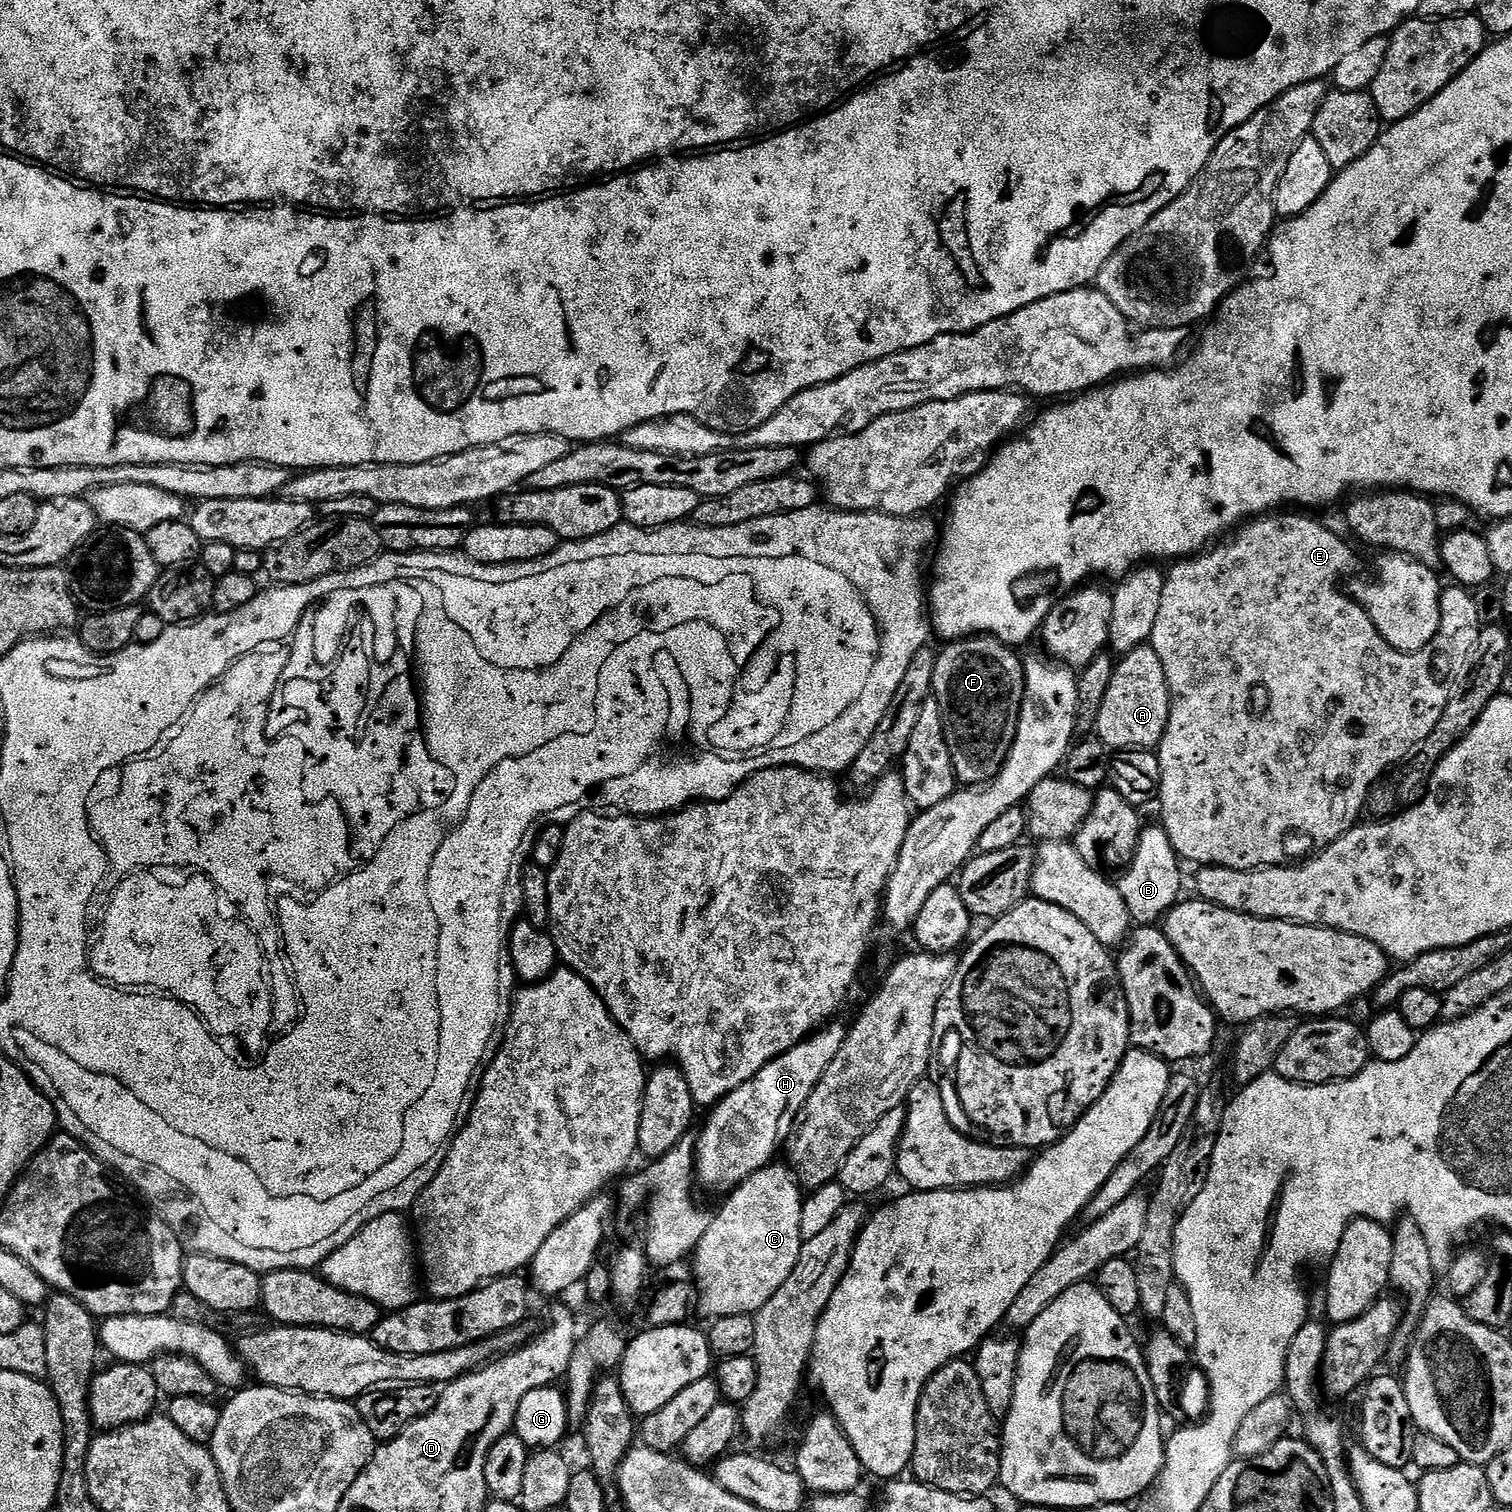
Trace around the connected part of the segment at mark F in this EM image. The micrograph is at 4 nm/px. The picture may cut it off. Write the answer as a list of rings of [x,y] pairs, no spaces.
[[[995,636],[965,638],[939,649],[934,666],[932,696],[942,710],[946,746],[950,746],[950,758],[961,785],[987,785],[1000,773],[1000,767],[1006,762],[1016,740],[1020,707],[1024,701],[1024,660],[1012,652],[1015,651]]]

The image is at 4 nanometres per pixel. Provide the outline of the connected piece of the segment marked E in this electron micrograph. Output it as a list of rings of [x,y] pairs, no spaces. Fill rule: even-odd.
[[[1269,514],[1247,521],[1215,546],[1175,561],[1164,578],[1162,606],[1158,610],[1158,619],[1154,621],[1154,634],[1150,641],[1154,654],[1158,654],[1158,659],[1162,661],[1162,670],[1166,670],[1166,682],[1172,699],[1166,734],[1158,745],[1158,805],[1160,816],[1164,819],[1161,820],[1162,827],[1177,857],[1184,862],[1189,860],[1195,866],[1234,870],[1280,866],[1287,861],[1284,860],[1287,856],[1296,856],[1299,852],[1311,853],[1317,846],[1332,844],[1355,828],[1365,811],[1367,792],[1372,784],[1389,771],[1391,764],[1399,760],[1401,763],[1414,750],[1414,746],[1421,744],[1430,730],[1434,730],[1438,718],[1442,718],[1453,679],[1481,630],[1473,593],[1459,586],[1445,587],[1440,598],[1440,629],[1431,644],[1420,652],[1394,650],[1384,641],[1382,634],[1378,634],[1370,614],[1366,614],[1366,610],[1347,591],[1340,592],[1340,576],[1351,577],[1351,572],[1356,568],[1356,552],[1348,545],[1349,541],[1338,534],[1330,534],[1323,522],[1308,517],[1311,515],[1280,515],[1284,514]]]

